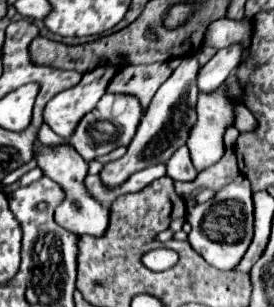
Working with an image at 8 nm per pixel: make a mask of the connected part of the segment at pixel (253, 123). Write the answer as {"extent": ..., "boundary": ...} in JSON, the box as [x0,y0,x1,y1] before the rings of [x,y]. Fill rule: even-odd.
{"extent":[236,104,258,134],"boundary":[[[242,104],[236,106],[236,128],[240,130],[240,134],[252,132],[252,130],[258,128],[258,120],[256,120],[256,118],[248,112],[248,108],[242,106]]]}

